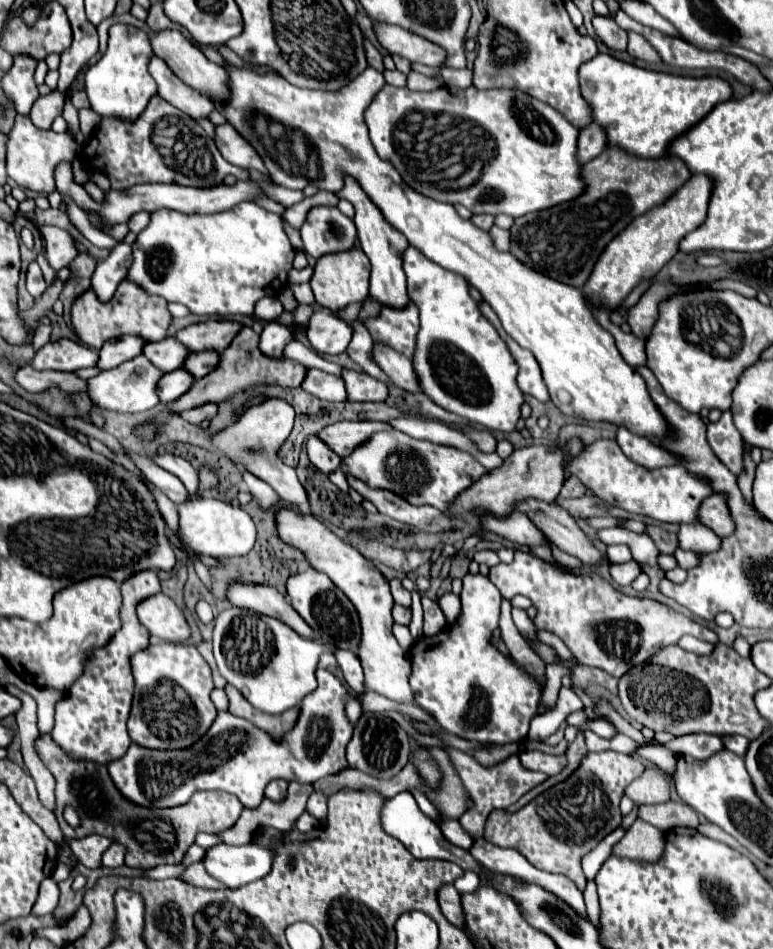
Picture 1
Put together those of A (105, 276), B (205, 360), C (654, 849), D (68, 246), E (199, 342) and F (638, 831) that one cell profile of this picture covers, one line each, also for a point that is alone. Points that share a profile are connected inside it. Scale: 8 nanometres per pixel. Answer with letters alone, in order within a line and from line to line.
A
B
C F
D
E

